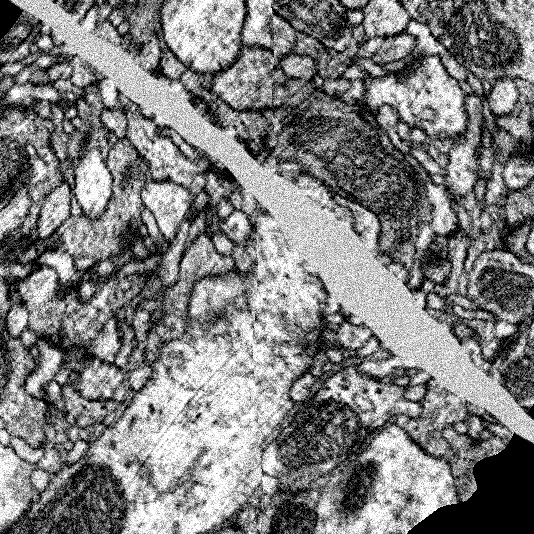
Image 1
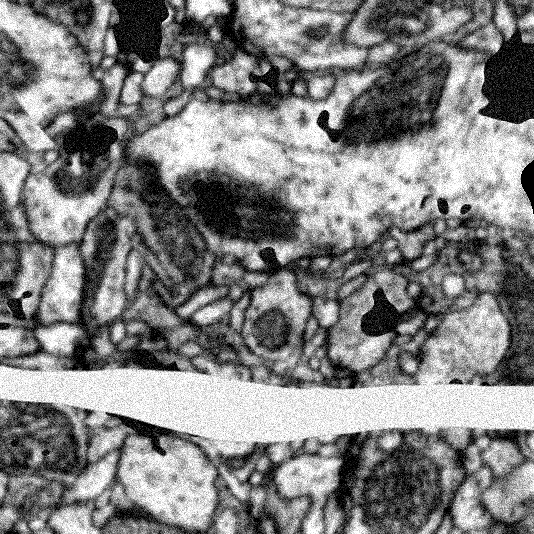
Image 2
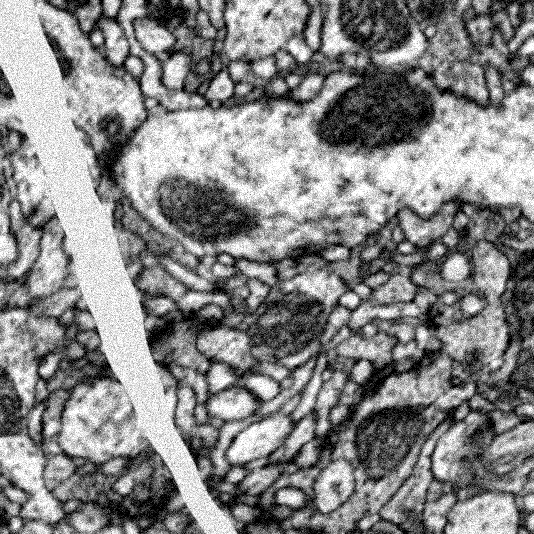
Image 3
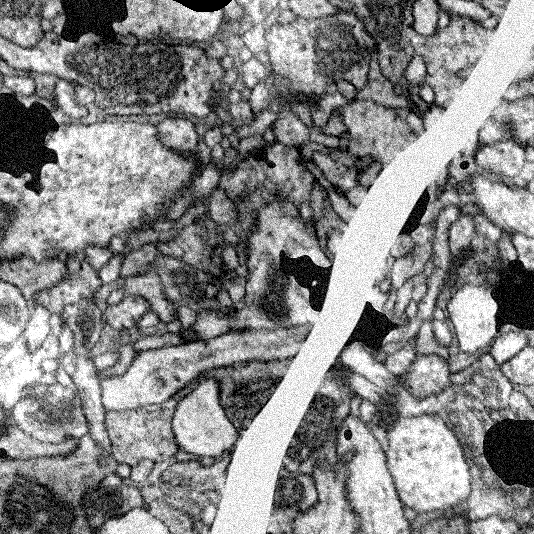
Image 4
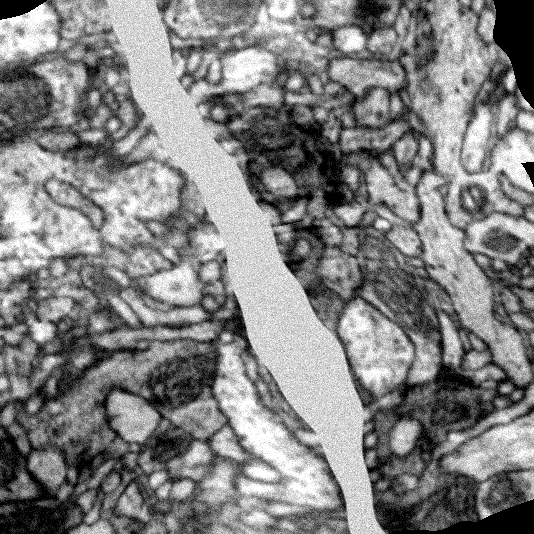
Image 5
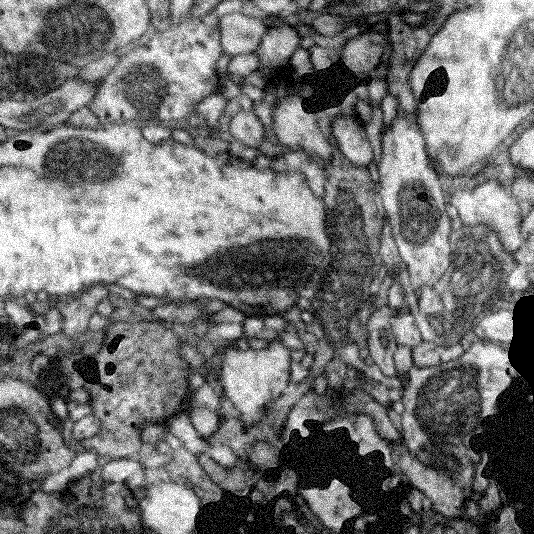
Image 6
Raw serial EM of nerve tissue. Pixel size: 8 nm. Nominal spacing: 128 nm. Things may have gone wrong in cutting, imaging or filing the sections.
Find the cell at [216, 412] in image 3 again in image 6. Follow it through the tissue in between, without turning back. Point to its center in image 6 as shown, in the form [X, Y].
[313, 411]

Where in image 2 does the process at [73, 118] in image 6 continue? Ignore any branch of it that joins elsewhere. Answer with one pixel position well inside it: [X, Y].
[380, 53]

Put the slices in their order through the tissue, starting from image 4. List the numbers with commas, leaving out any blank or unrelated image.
4, 5, 1, 6, 2, 3

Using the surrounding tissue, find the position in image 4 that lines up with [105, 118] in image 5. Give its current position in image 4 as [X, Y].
[233, 114]

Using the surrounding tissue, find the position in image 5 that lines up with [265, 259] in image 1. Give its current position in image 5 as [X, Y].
[158, 207]

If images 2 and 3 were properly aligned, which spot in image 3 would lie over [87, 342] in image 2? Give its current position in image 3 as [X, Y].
[32, 329]

